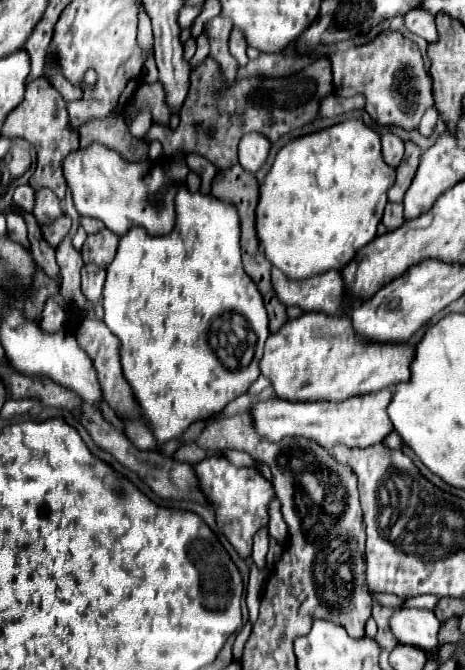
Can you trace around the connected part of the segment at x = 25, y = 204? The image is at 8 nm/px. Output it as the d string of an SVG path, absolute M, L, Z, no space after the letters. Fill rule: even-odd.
M20 185L14 193L14 203L20 205L24 211L32 211L32 205L36 203L34 189L30 185Z

